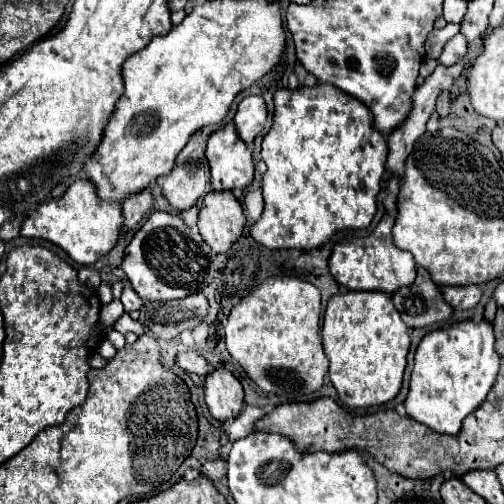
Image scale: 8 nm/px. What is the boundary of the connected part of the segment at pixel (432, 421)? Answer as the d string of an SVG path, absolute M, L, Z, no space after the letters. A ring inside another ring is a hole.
M464 319L464 321L452 323L450 327L436 329L424 335L416 349L414 369L410 377L410 393L404 401L406 413L412 419L428 425L432 431L456 435L462 427L464 417L468 417L490 393L498 375L498 369L500 369L500 355L496 353L496 337L494 337L494 329L490 321L482 319L476 323L474 319Z

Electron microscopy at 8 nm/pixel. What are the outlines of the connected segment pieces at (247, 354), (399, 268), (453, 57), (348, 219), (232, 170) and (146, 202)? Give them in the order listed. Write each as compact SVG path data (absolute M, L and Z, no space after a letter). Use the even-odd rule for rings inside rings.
M268 277L254 293L232 307L224 333L228 353L262 391L276 393L286 401L300 401L322 387L328 371L328 357L324 355L320 336L320 291L312 283L296 277Z
M384 215L376 229L366 237L356 237L350 241L340 241L334 245L332 255L328 259L328 267L332 277L350 291L384 291L394 293L396 289L410 285L416 277L416 263L408 251L402 251L392 241L392 225L394 219Z
M458 33L456 37L452 37L446 45L444 51L440 55L440 63L442 65L454 65L456 61L460 61L466 55L466 37L462 33Z
M318 83L314 87L298 87L294 91L290 89L278 89L274 93L274 123L270 127L270 131L264 135L262 139L262 161L266 163L266 173L264 173L264 181L262 181L262 195L264 195L264 213L262 217L252 225L250 235L264 247L268 249L314 249L320 247L322 243L326 243L336 231L342 229L366 229L376 213L376 195L380 191L380 183L384 179L386 173L386 155L388 155L388 145L384 141L384 133L380 133L378 129L372 127L372 111L362 103L356 101L354 97L346 95L344 91L336 89L334 85L326 85L326 83Z
M232 123L210 135L206 159L210 163L212 191L246 189L254 179L252 153L240 141Z
M146 189L140 197L132 197L132 199L124 201L124 205L122 205L122 217L124 217L122 235L126 235L130 229L134 229L150 209L152 209L150 189Z

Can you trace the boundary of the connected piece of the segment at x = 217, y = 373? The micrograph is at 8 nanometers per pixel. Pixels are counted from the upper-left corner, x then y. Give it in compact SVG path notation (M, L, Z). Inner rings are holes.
M214 369L206 377L204 393L210 415L220 423L236 419L244 407L244 389L228 369Z

